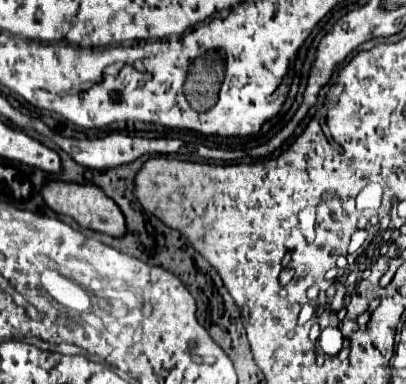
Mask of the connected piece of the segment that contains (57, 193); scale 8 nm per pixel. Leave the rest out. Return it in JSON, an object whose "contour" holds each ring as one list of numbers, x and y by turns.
{"contour":[[48,182,42,190,44,202,60,216,70,216,74,218,82,228,90,228,114,238,122,238,128,234,126,228,126,218,122,216,118,204,114,204,114,200,110,200,98,186,90,186,90,184,68,184,68,182]]}

